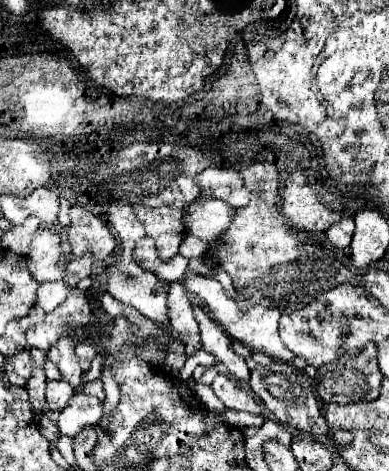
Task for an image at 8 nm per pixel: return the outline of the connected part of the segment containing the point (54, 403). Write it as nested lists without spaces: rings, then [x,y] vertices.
[[[48,381],[46,383],[46,403],[48,403],[48,409],[52,411],[64,409],[72,395],[74,395],[74,389],[66,381]]]

